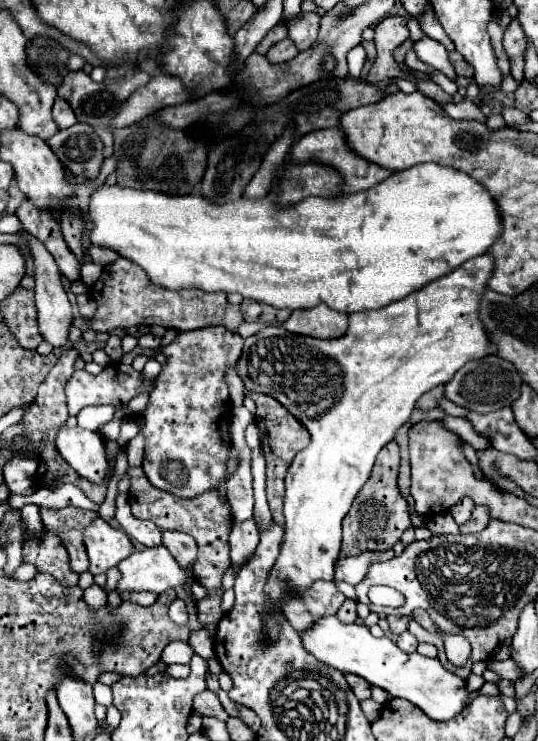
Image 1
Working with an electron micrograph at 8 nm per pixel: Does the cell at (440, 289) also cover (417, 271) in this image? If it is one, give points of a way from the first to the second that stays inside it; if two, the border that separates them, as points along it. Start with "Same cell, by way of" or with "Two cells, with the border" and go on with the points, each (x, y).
Two cells, with the border (378, 309), (387, 306), (391, 302), (402, 300), (405, 296), (424, 288), (428, 283), (450, 274), (461, 264), (467, 262), (467, 260), (483, 255)

